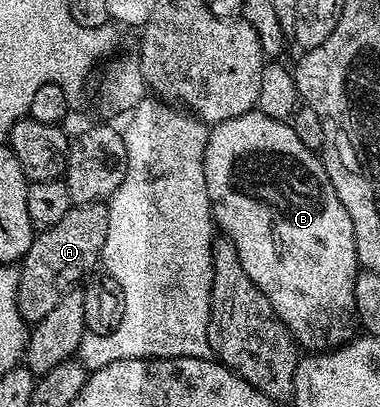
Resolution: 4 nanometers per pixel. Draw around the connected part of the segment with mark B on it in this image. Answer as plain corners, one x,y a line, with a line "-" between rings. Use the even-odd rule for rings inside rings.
257,109
232,117
228,121
220,121
209,128
204,149
204,181
208,185
208,201
212,222
230,244
236,249
236,257
240,257
240,265
244,265
244,273
252,277
256,289
268,297
272,309
280,317
280,321
290,330
291,335
300,337
300,343
307,352
321,353
333,351
336,347
345,347
351,339
359,334
360,324
356,313
356,277
360,274
360,264
356,253
356,237
352,229
352,217
348,217
348,209
344,209
344,201
336,197
336,189
332,189
332,181
326,172
326,166
313,150
305,147
296,137
289,122
268,117

